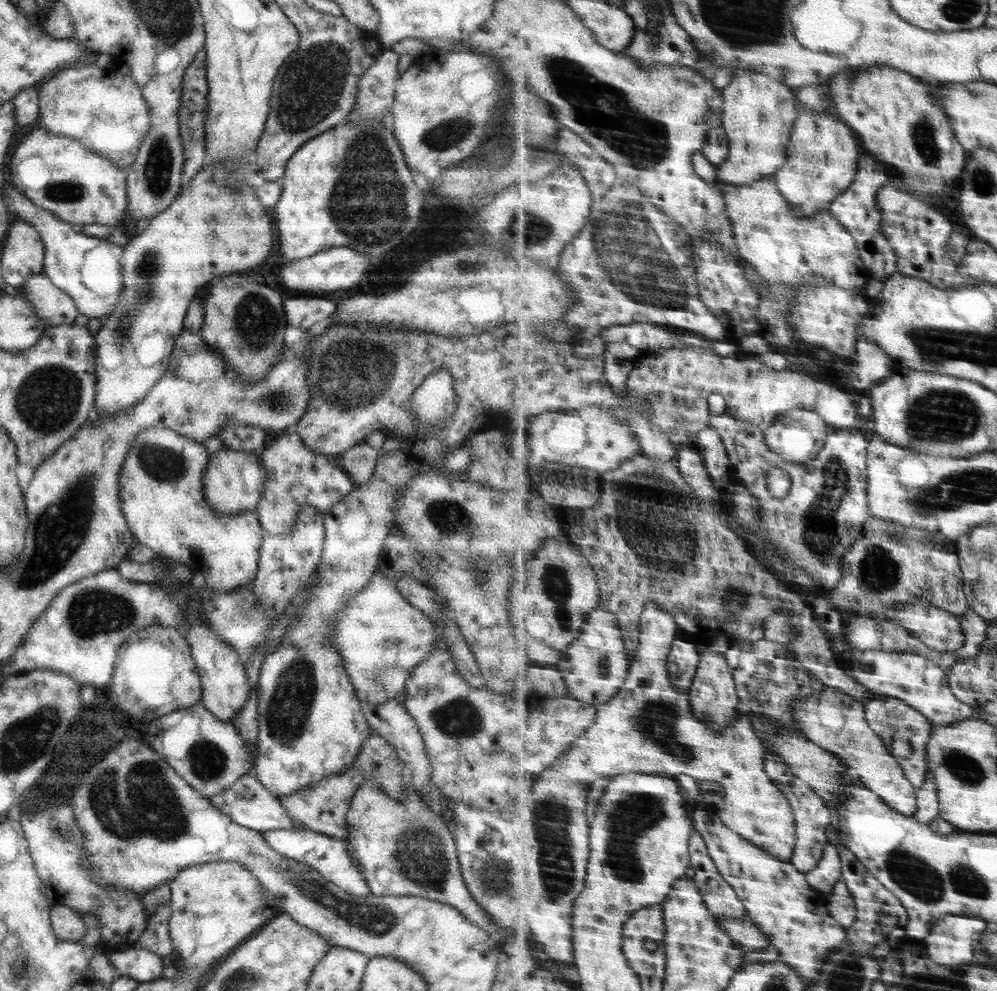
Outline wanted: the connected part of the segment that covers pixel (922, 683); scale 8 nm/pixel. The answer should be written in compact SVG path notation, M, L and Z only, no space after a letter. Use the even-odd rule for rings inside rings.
M853 650L852 674L870 691L886 697L905 700L910 706L928 716L936 726L950 725L974 719L978 710L962 702L950 687L948 671L934 660L916 653L894 653L881 650Z

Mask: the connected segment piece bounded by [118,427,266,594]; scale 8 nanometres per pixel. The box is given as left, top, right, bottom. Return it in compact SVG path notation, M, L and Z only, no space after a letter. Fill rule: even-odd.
M165 427L142 431L133 441L130 453L120 473L119 496L122 513L136 541L149 546L156 555L186 564L194 572L201 586L212 592L234 592L252 586L258 573L259 552L266 535L255 511L234 515L218 513L205 500L202 474L206 471L209 454L202 442L193 441Z

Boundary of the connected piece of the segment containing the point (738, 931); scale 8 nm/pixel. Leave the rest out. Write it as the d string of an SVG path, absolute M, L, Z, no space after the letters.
M717 916L716 918L718 923L722 922L722 927L726 926L725 932L730 934L734 943L744 948L744 952L752 954L752 952L758 952L758 950L764 950L764 948L771 946L769 936L761 930L761 927L750 916L746 916L744 920Z

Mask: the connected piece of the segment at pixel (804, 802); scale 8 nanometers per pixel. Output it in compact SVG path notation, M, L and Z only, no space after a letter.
M767 753L766 771L773 778L774 783L781 787L786 796L793 804L794 812L797 814L797 834L798 846L793 858L790 860L801 871L812 872L818 868L820 861L826 854L827 846L830 845L828 837L828 828L833 824L833 814L823 796L817 793L817 790L806 781L797 780L796 774L790 772L790 765L776 753Z

